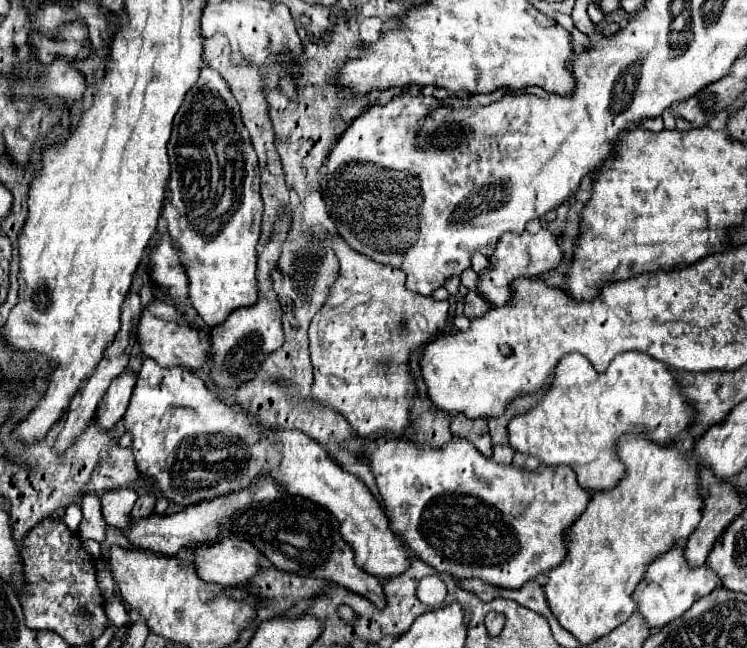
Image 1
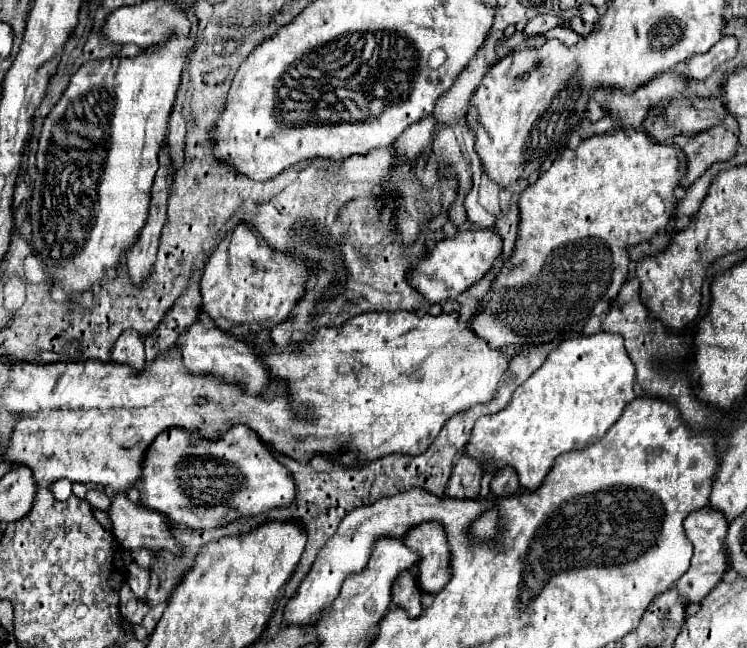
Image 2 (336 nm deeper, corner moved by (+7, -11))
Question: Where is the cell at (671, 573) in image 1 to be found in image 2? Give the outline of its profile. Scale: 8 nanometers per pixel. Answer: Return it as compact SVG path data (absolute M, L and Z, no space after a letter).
M702 507L700 511L692 511L686 517L684 529L688 539L694 543L694 557L692 557L690 569L676 581L676 587L678 587L678 593L684 597L686 605L690 605L690 603L700 603L722 581L722 575L728 569L728 557L724 551L728 519L724 519L720 511L708 511L708 507Z

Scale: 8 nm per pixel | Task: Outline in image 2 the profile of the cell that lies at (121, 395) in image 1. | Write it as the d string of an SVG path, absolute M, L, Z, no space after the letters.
M124 331L118 341L114 343L114 349L110 353L114 363L130 365L134 369L144 369L146 359L144 359L144 341L136 331Z

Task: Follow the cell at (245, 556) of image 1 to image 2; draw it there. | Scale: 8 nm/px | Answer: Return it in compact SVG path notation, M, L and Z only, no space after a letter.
M118 493L112 501L110 501L110 507L106 511L108 519L110 519L110 525L112 525L112 533L114 537L118 539L118 543L124 547L124 549L138 549L138 547L146 547L146 549L152 549L152 551L160 551L160 549L168 549L172 553L178 553L180 547L178 543L174 541L172 533L170 533L170 525L166 523L164 515L158 513L158 511L150 511L148 507L140 505L140 503L132 503L126 493Z

